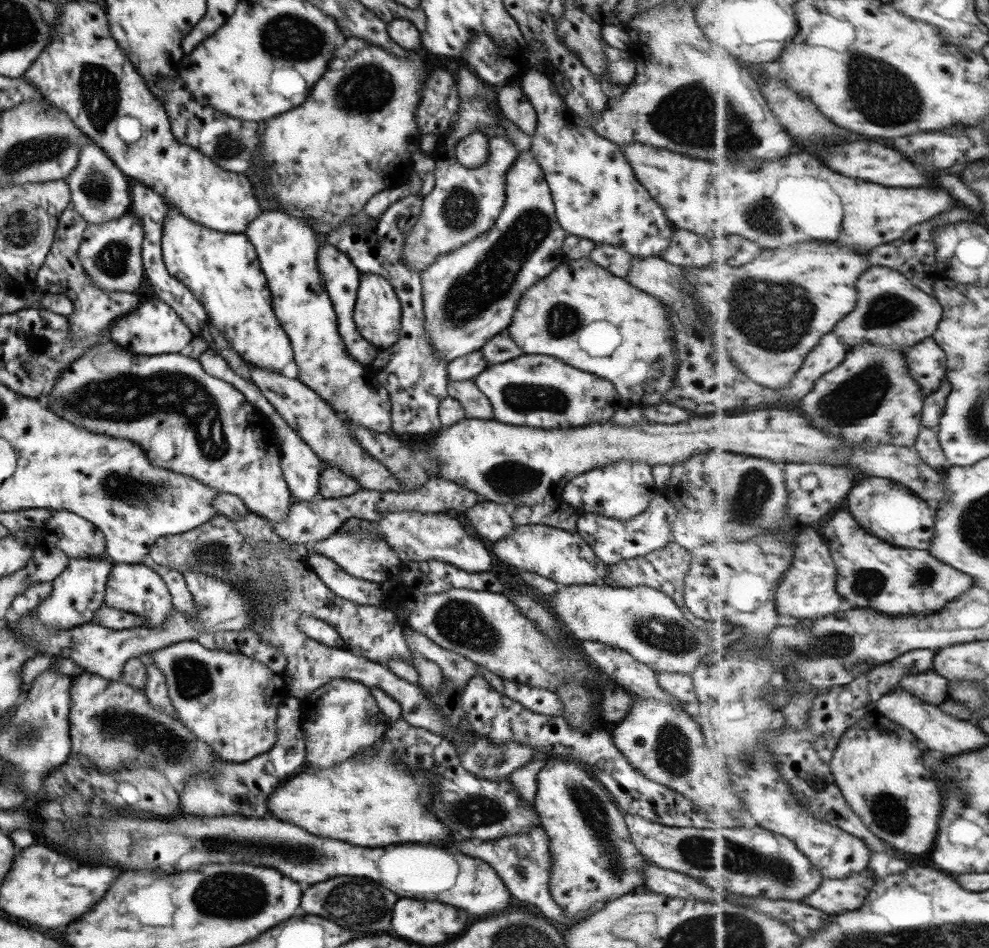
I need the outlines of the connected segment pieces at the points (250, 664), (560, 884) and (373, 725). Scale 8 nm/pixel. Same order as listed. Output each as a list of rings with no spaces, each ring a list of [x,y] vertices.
[[[195,640],[175,642],[150,651],[150,660],[164,676],[175,718],[193,735],[206,742],[222,760],[227,763],[245,762],[263,754],[275,744],[276,710],[288,696],[281,672],[273,672],[253,658],[210,648],[210,645]]]
[[[547,758],[539,769],[535,782],[535,816],[547,836],[547,852],[550,858],[548,893],[563,908],[565,918],[585,913],[597,902],[603,904],[634,892],[635,888],[645,888],[642,870],[648,860],[631,844],[624,813],[616,808],[614,802],[611,802],[611,794],[588,773],[583,764],[568,758]]]
[[[334,678],[301,700],[305,766],[331,768],[371,746],[386,731],[387,718],[377,708],[370,689],[349,678]]]

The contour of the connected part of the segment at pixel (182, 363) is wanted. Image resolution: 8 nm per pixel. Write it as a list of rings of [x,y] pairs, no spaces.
[[[103,339],[101,344],[97,343],[89,347],[83,353],[83,356],[68,364],[67,368],[58,374],[50,391],[46,395],[41,395],[35,399],[59,418],[75,426],[79,426],[79,428],[85,429],[87,432],[113,438],[124,438],[125,440],[134,442],[144,450],[147,460],[153,466],[158,466],[159,468],[164,468],[165,470],[170,470],[183,476],[190,476],[197,482],[214,488],[219,493],[227,493],[239,497],[248,510],[257,516],[263,517],[266,520],[276,520],[277,522],[281,522],[287,516],[288,508],[292,501],[289,489],[286,487],[286,482],[280,471],[280,451],[277,447],[278,442],[274,436],[274,432],[269,429],[269,424],[265,417],[250,402],[247,402],[242,392],[239,392],[231,383],[206,374],[201,369],[201,365],[199,365],[197,359],[185,358],[180,353],[137,357],[136,354],[128,350],[123,350],[123,347],[120,347],[113,341]]]

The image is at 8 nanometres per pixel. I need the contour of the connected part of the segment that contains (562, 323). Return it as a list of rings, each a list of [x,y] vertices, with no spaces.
[[[581,257],[578,259],[565,260],[557,265],[547,276],[540,278],[537,282],[534,282],[527,290],[523,291],[521,298],[517,306],[515,306],[515,312],[511,318],[511,324],[504,332],[509,332],[509,337],[523,352],[527,354],[547,354],[547,357],[559,358],[561,362],[566,363],[577,370],[581,370],[585,373],[594,375],[595,377],[603,378],[605,381],[610,382],[617,394],[621,396],[624,401],[631,401],[638,406],[653,406],[664,402],[662,394],[667,392],[673,385],[675,375],[677,374],[677,359],[675,359],[673,344],[671,344],[671,336],[673,336],[673,330],[667,322],[667,314],[663,312],[663,308],[659,306],[659,302],[639,290],[635,290],[633,285],[627,282],[621,277],[616,277],[608,270],[605,270],[602,266],[597,266],[594,262],[591,262],[587,257]]]

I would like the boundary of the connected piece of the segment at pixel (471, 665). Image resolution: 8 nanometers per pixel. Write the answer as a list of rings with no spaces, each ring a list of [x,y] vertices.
[[[405,629],[403,638],[410,652],[417,651],[427,660],[434,662],[445,679],[453,681],[456,687],[463,688],[466,682],[476,674],[476,664],[460,654],[455,654],[437,646],[426,636],[414,629]]]

